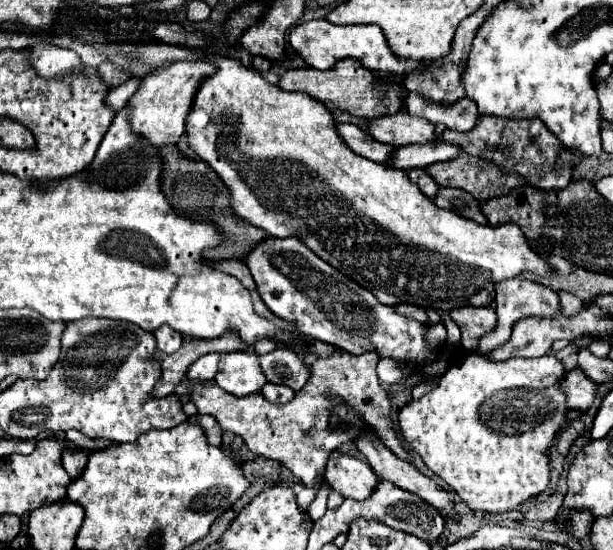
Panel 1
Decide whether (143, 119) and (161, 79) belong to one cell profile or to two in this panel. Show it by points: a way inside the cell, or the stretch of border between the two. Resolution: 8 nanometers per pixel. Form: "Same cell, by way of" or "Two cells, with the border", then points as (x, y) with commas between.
Same cell, by way of (141, 104)

